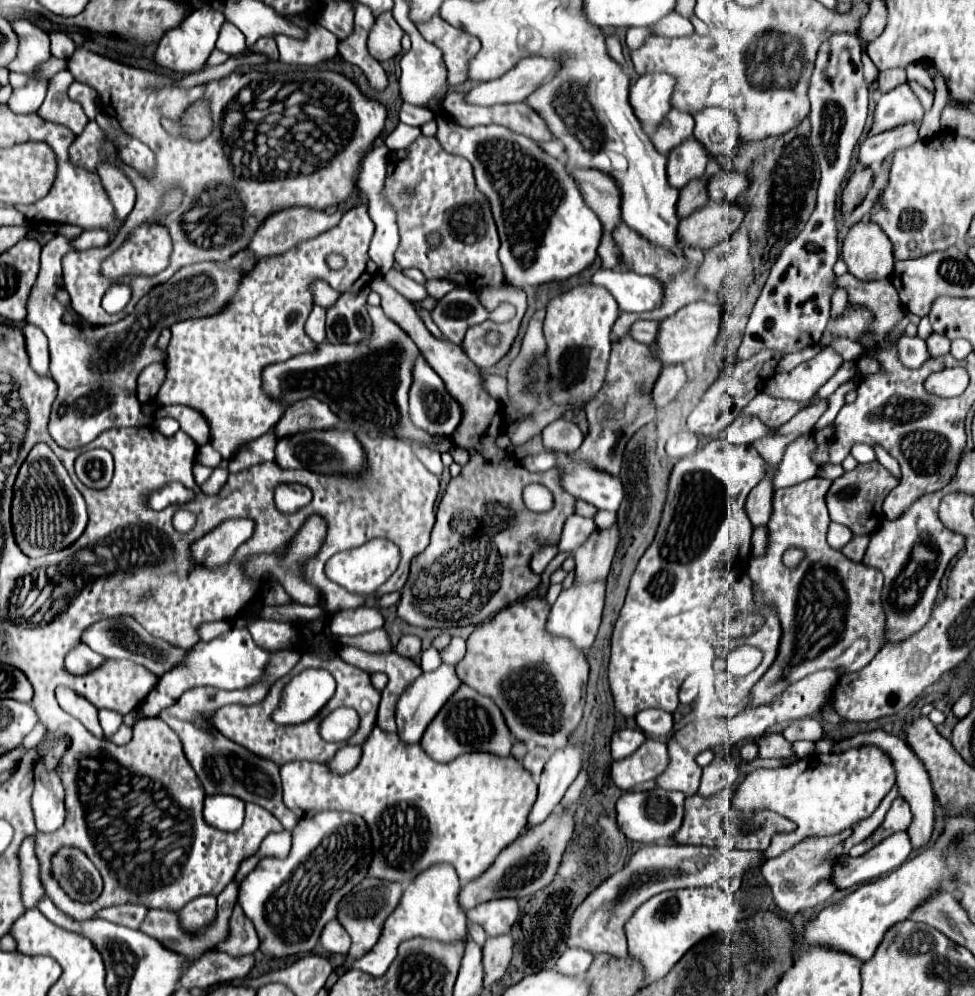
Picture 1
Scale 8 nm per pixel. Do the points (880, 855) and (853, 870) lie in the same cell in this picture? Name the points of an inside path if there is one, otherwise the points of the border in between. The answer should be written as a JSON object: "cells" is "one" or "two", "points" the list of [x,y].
{"cells":"one","points":[[869,866]]}

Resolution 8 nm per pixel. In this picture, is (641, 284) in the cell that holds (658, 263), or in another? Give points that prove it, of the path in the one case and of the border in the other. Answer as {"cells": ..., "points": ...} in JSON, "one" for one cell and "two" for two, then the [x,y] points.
{"cells":"two","points":[[662,303],[664,292],[663,282],[659,282],[658,278],[653,278],[651,275],[640,275],[639,273],[634,273],[633,271],[629,270]]}

